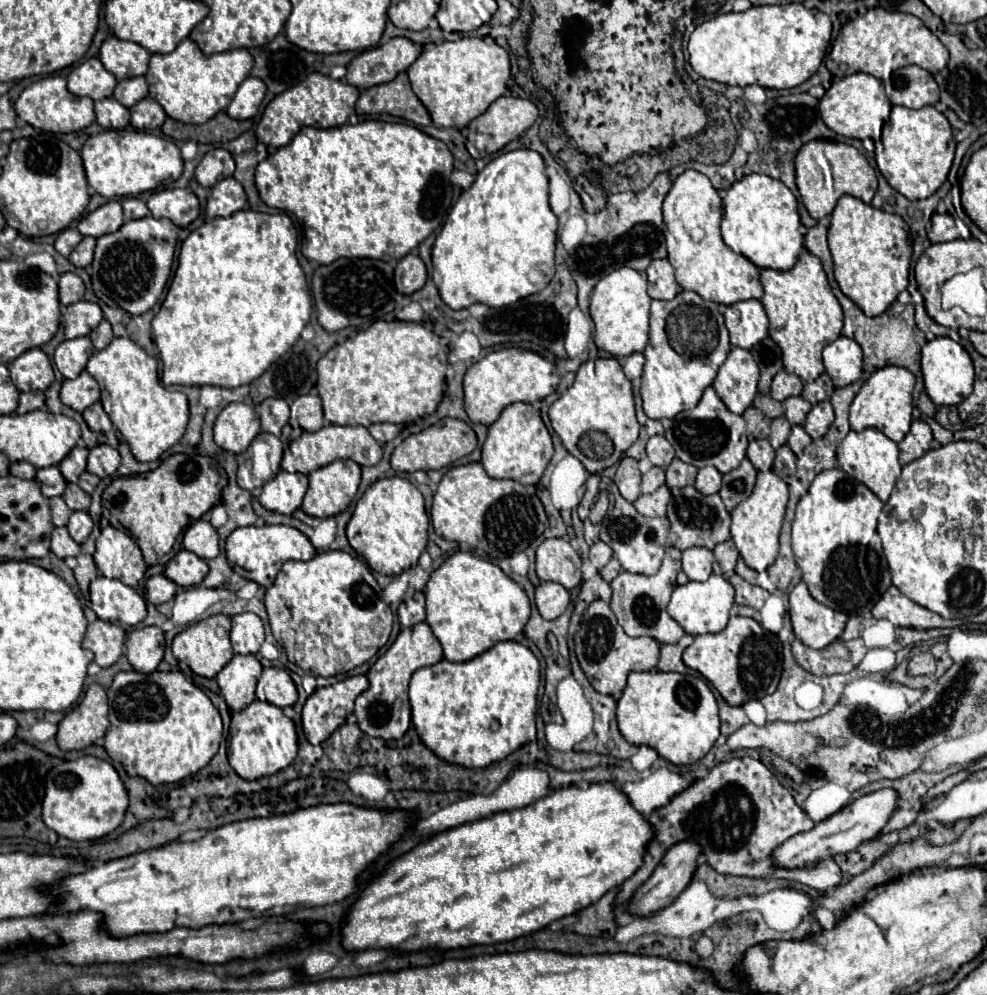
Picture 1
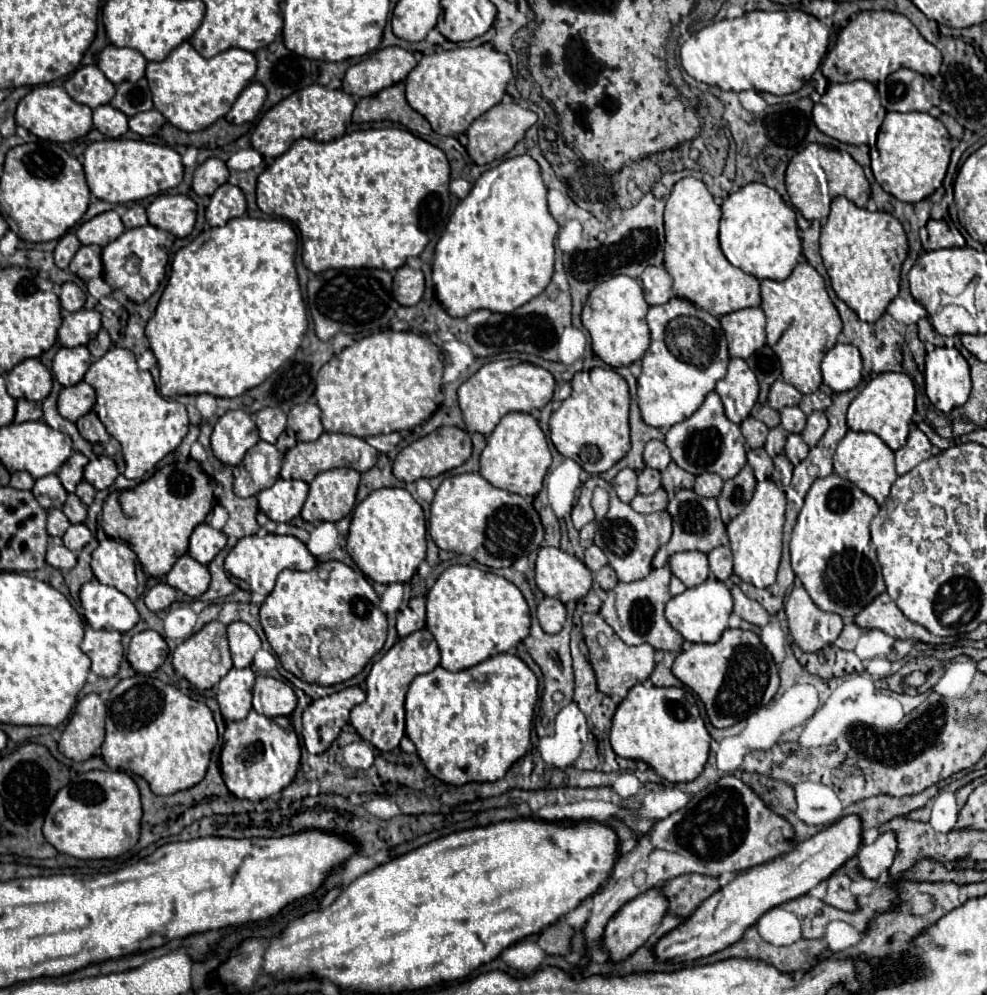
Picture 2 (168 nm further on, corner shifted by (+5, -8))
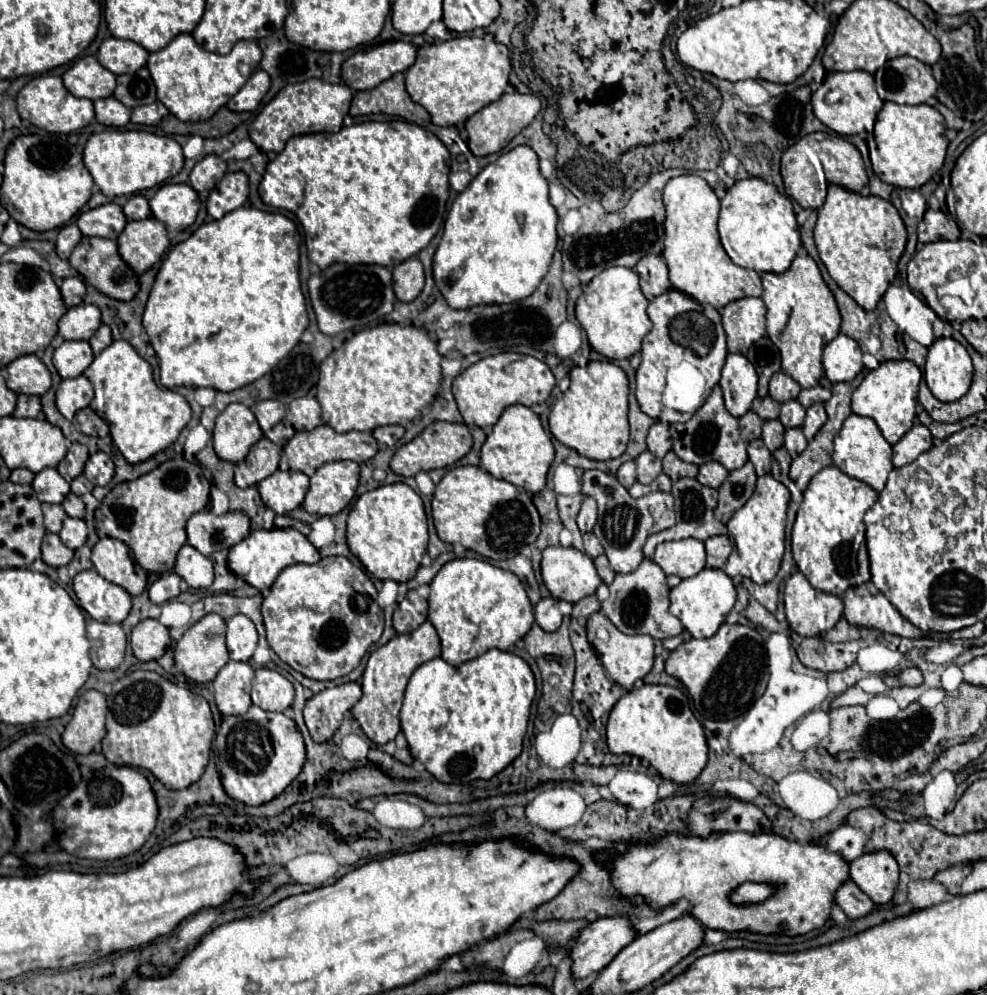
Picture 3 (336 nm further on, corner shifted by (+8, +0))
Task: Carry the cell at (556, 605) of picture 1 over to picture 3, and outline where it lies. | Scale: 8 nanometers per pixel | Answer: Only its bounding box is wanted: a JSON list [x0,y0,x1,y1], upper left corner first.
[534,599,563,633]

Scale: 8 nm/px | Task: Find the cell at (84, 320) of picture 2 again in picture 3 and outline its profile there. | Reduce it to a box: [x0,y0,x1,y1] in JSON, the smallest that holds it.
[58,303,100,341]

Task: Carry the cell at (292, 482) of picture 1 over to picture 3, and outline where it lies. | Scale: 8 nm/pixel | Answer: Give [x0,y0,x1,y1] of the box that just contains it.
[258,471,308,515]

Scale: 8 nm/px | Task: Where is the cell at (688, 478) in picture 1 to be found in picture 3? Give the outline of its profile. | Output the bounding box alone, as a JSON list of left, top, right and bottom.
[662,451,698,481]

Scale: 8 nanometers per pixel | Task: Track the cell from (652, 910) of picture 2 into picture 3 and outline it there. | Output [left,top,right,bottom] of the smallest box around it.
[570,919,634,979]

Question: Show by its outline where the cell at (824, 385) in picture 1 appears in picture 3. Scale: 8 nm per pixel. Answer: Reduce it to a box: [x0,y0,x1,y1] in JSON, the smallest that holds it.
[798,385,830,409]

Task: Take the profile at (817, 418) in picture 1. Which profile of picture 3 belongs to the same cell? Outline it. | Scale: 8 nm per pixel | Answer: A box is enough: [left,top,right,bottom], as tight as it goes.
[802,403,826,441]

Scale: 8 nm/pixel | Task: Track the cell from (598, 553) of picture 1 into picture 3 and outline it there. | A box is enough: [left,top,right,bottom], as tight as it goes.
[584,533,604,557]

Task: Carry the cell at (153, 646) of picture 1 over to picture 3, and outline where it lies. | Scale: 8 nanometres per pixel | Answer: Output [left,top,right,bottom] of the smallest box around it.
[130,619,172,661]

